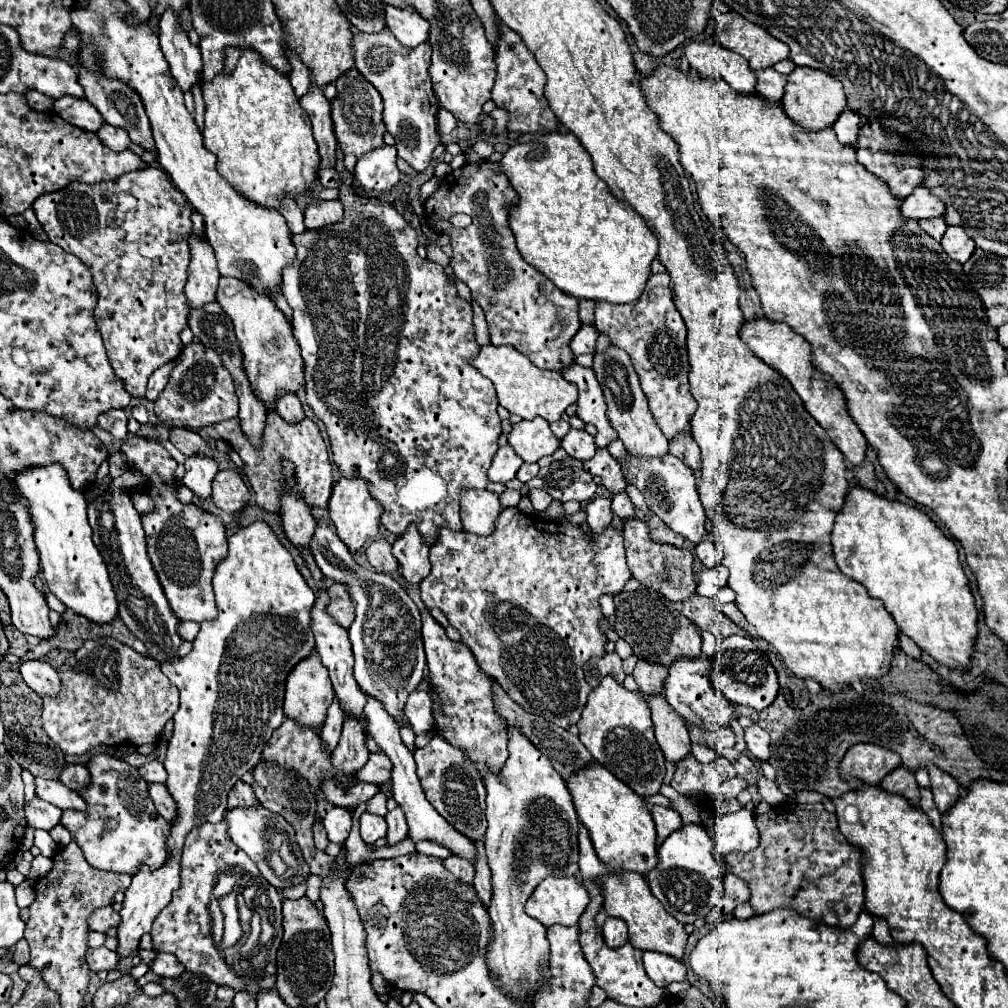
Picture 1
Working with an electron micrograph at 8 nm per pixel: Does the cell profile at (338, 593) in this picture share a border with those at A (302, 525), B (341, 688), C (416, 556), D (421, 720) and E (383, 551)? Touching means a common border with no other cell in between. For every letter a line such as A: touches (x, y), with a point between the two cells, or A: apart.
A: apart
B: touches (330, 615)
C: apart
D: apart
E: apart

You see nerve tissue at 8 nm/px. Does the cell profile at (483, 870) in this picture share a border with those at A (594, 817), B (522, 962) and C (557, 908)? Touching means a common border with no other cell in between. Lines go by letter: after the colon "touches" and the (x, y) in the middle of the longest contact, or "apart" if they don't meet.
A: apart
B: touches (491, 873)
C: apart

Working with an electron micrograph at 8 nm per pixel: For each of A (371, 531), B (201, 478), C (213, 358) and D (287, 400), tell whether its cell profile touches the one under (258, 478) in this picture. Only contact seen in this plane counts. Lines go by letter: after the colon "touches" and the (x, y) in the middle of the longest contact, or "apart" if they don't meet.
A: touches (329, 497)
B: apart
C: touches (224, 420)
D: touches (285, 419)

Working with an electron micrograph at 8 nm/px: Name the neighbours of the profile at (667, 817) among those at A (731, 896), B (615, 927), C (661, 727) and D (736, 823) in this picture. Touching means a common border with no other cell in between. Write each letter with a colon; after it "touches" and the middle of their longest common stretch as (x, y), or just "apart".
A: apart
B: apart
C: apart
D: apart

